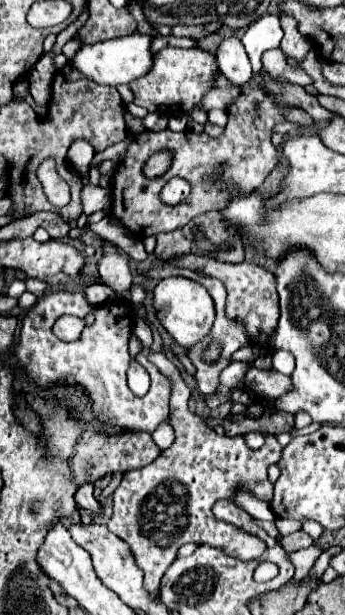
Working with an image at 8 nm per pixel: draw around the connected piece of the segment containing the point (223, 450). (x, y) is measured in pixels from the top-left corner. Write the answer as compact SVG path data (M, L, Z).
M136 316L132 330L144 342L142 354L148 356L148 360L156 364L160 372L170 380L170 424L176 432L176 442L168 450L160 452L152 464L124 472L122 482L114 492L114 514L108 522L108 530L120 536L132 548L136 562L144 572L144 588L152 596L158 596L160 578L174 562L178 548L186 542L220 546L226 554L240 560L252 560L262 554L264 544L258 538L236 530L224 520L216 520L212 506L218 500L232 502L238 488L246 488L258 500L270 502L272 484L266 470L270 464L282 458L282 446L278 444L276 436L266 436L264 446L252 450L246 446L242 436L228 438L208 428L198 414L188 410L190 388L184 384L178 368L164 354L150 352L150 326Z

